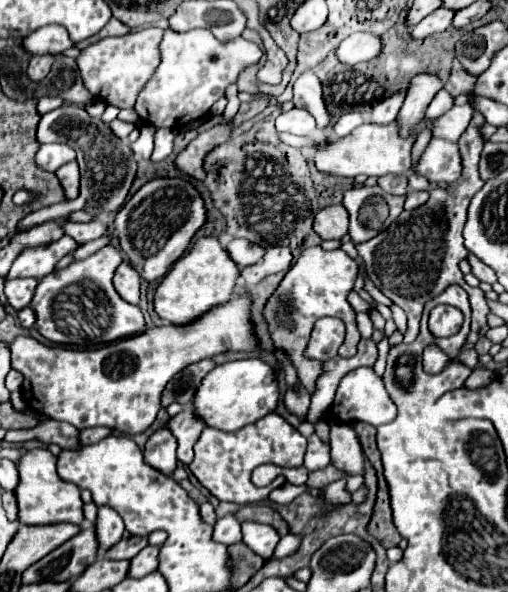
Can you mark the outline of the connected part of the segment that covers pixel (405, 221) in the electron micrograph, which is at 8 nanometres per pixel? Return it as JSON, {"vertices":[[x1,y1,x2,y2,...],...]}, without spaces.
{"vertices":[[474,112,474,118,462,138,458,140,460,152,462,152,462,176,452,182,448,188,434,188,430,190,430,198,426,204,414,208,414,210,404,210,396,222,392,222,384,232,380,232,374,240,358,244,358,254,364,260,366,266,366,276,374,282,374,286,388,296,396,306,400,306,406,316,408,316,408,332,404,336,404,342,410,344,418,336,418,322,424,310,424,302,430,298,438,296,446,286,458,284,462,286,468,296,470,296,470,306,472,306,472,330,466,338,466,346,462,346,460,354,456,360,468,368,476,366,478,354,474,350,474,344,478,342,480,336,488,332,488,304,484,300,484,292,480,288,472,288,464,282,464,274,460,272,458,264,470,254,464,248,462,240,462,228,466,224,466,210,470,204,470,198,484,186,484,182,478,176,478,160,480,152,484,146,484,140,478,132,478,126,484,124,484,118,480,112]]}

